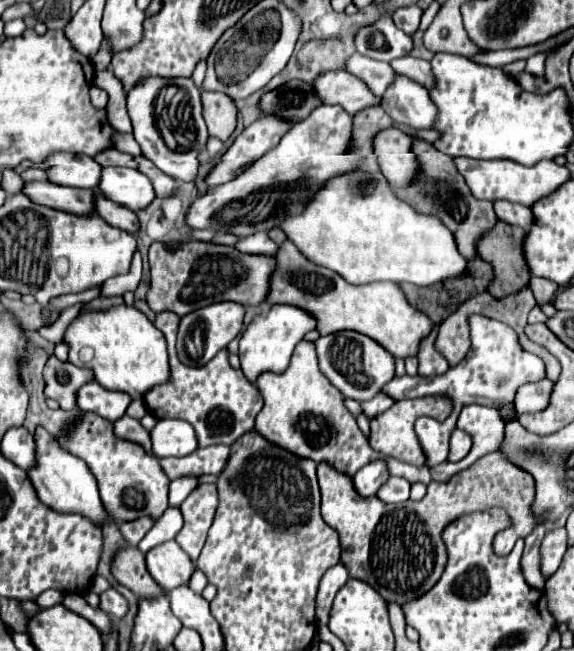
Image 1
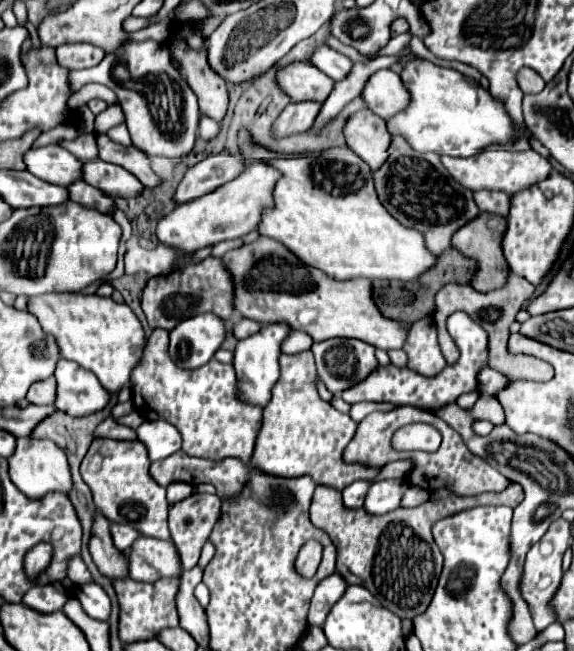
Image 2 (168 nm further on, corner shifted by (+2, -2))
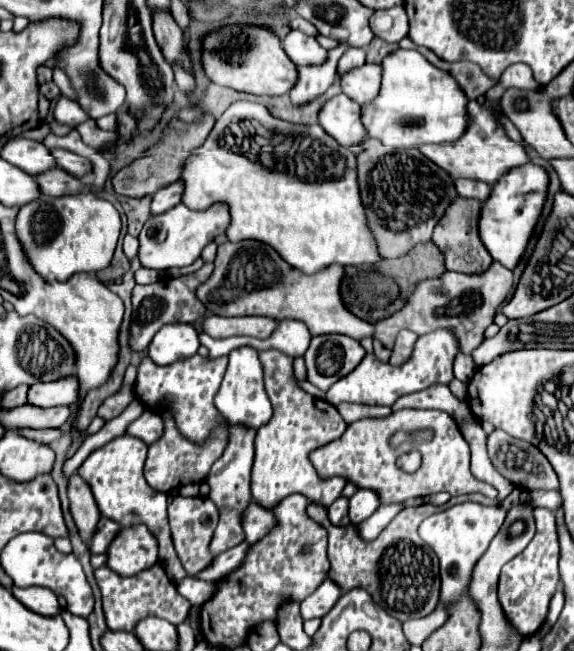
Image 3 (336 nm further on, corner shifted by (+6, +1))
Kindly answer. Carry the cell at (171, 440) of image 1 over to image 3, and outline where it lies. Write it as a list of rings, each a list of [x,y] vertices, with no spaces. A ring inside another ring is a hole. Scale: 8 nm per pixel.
[[[145,410],[135,422],[127,426],[127,434],[141,438],[145,444],[153,444],[163,434],[163,420],[159,414]]]

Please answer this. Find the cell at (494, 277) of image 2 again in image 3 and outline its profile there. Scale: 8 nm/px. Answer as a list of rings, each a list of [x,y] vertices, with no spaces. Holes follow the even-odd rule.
[[[455,196],[455,200],[449,204],[447,212],[439,220],[439,224],[433,230],[433,242],[439,246],[441,254],[445,256],[445,268],[455,270],[455,272],[465,272],[465,274],[477,274],[489,268],[493,258],[487,254],[479,240],[477,232],[477,220],[479,220],[479,206],[481,202],[471,200],[471,198],[461,198]]]

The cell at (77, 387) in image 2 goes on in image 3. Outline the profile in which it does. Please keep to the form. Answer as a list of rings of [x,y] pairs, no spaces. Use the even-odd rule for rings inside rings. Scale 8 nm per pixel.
[[[69,376],[67,380],[59,380],[51,384],[37,382],[27,392],[27,404],[39,406],[39,408],[51,408],[59,404],[73,406],[77,400],[77,390],[79,390],[77,376]]]

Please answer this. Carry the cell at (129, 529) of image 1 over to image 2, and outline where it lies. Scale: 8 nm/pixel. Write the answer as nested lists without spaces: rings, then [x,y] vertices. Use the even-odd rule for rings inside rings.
[[[111,525],[111,535],[113,535],[115,547],[121,551],[127,551],[131,549],[133,541],[139,537],[139,531],[135,531],[129,525]]]

